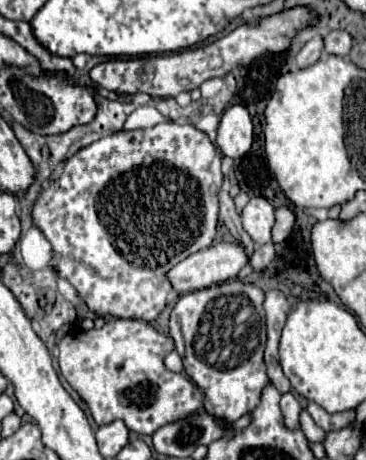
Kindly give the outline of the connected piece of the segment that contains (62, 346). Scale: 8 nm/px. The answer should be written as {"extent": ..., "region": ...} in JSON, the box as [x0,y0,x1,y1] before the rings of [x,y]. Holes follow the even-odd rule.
{"extent":[57,319,203,435],"region":[[[109,319],[101,329],[89,329],[89,333],[67,333],[57,347],[61,375],[87,403],[97,425],[121,419],[131,431],[153,435],[159,427],[185,419],[203,407],[201,389],[197,389],[189,377],[173,373],[163,365],[163,359],[175,349],[175,343],[169,335],[159,333],[151,323],[141,319]],[[139,383],[157,387],[145,409],[131,405],[125,397],[125,389],[133,389]]]}

